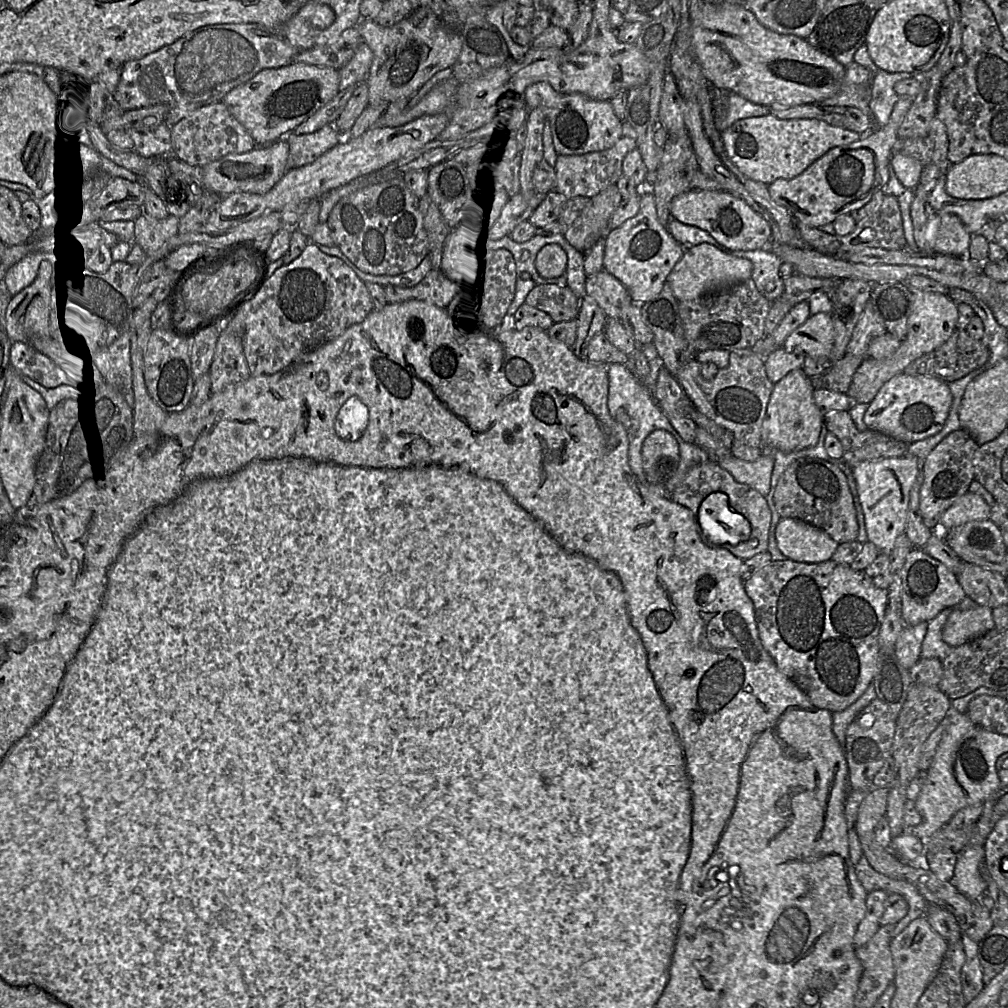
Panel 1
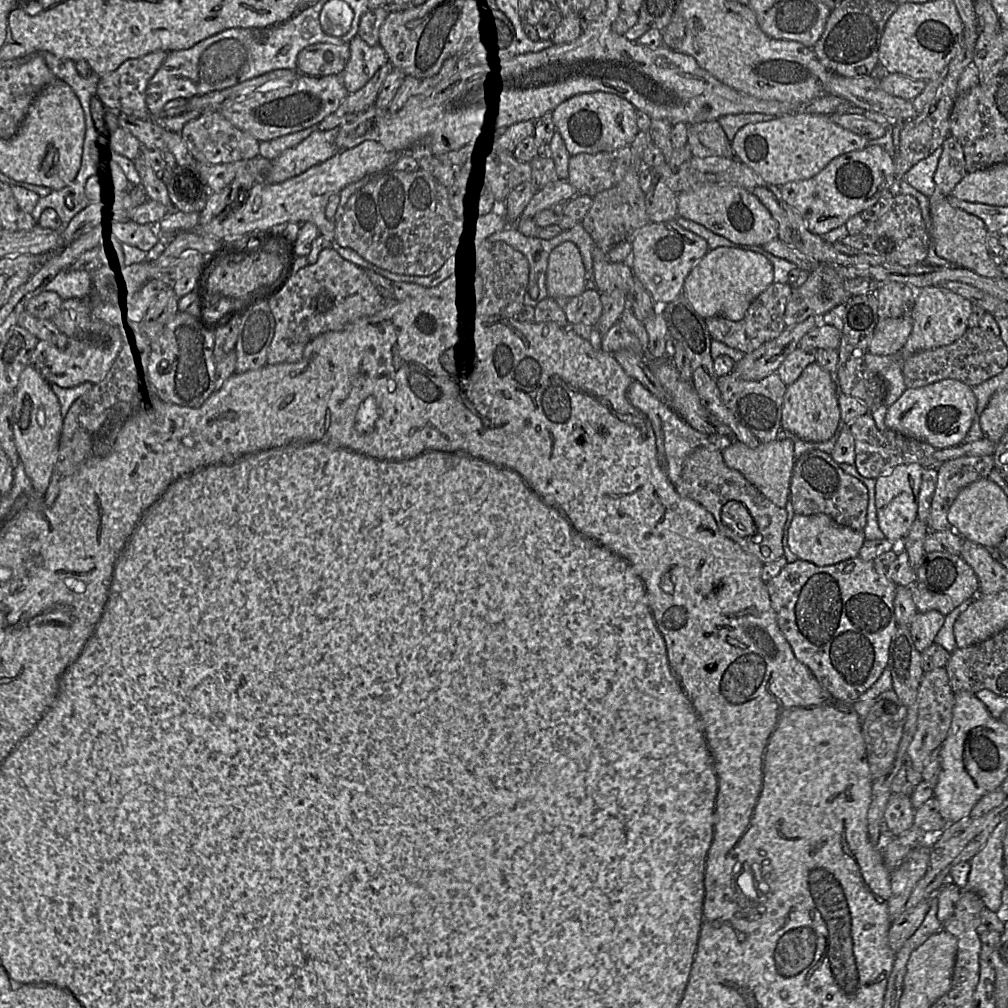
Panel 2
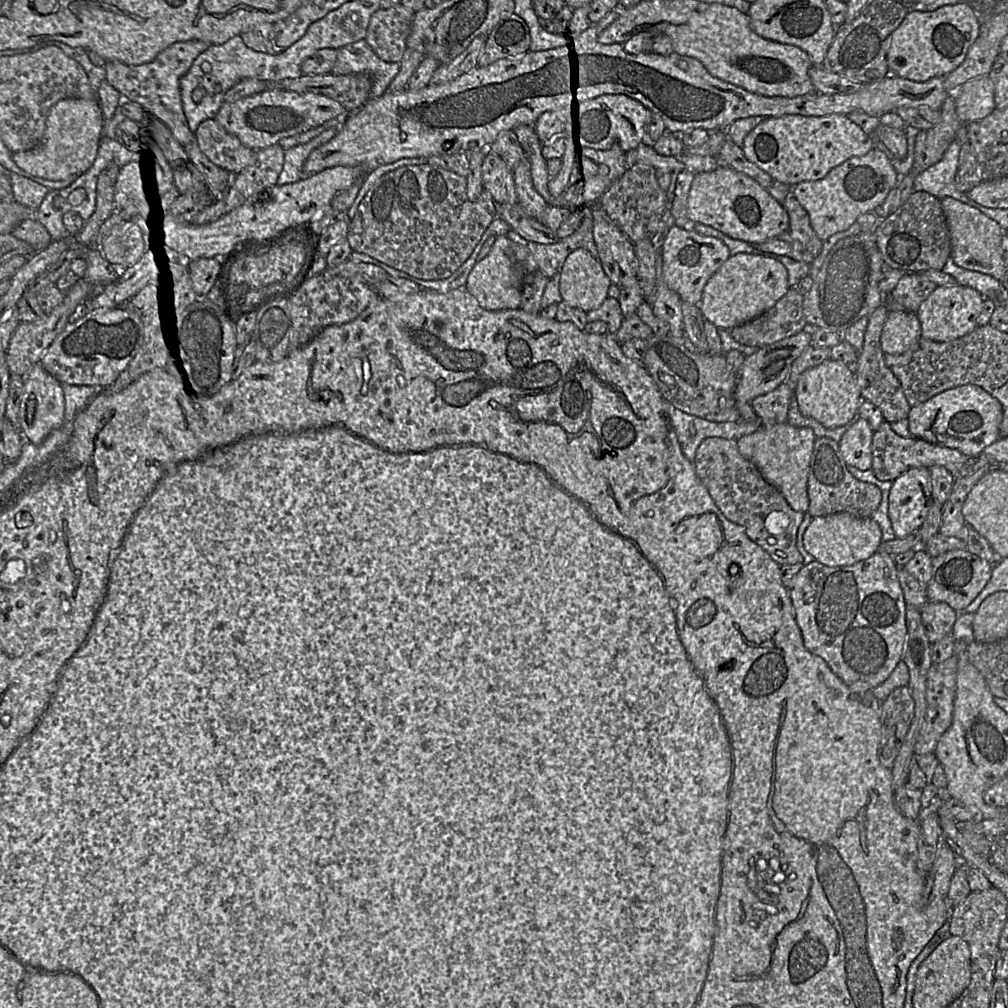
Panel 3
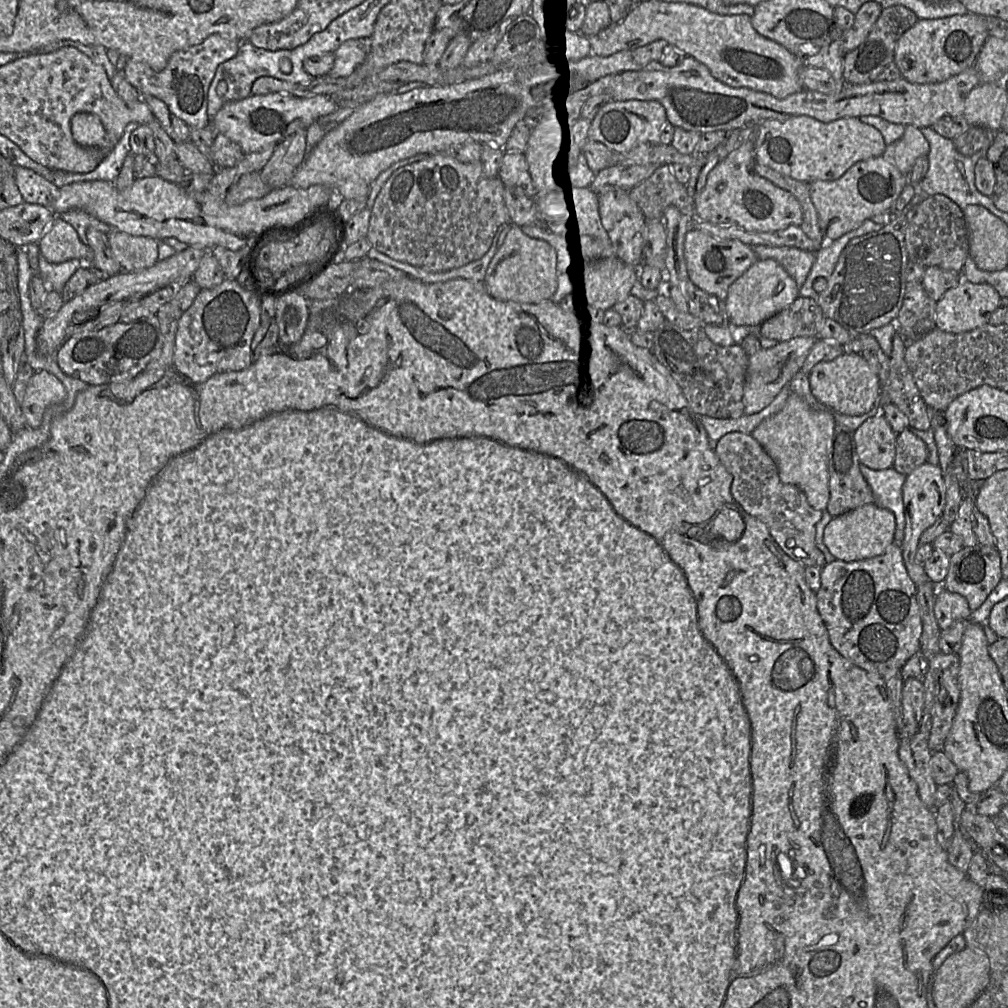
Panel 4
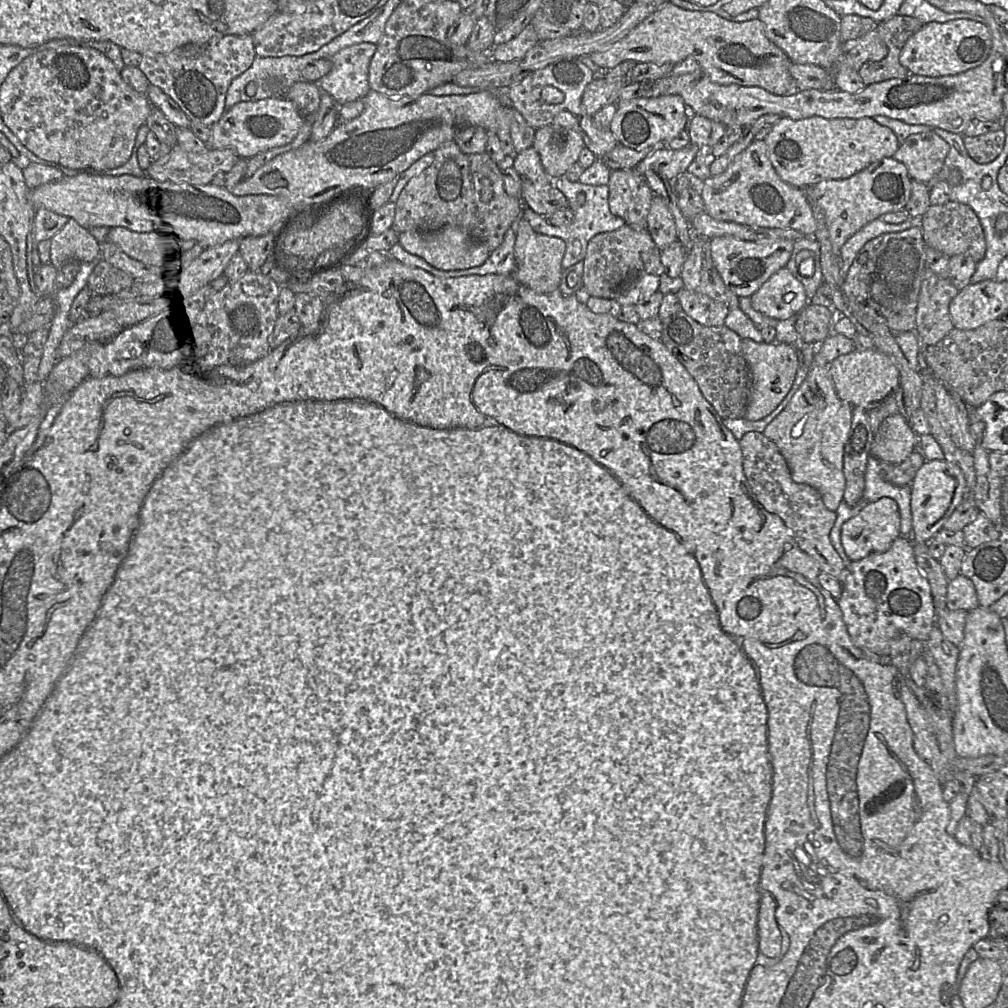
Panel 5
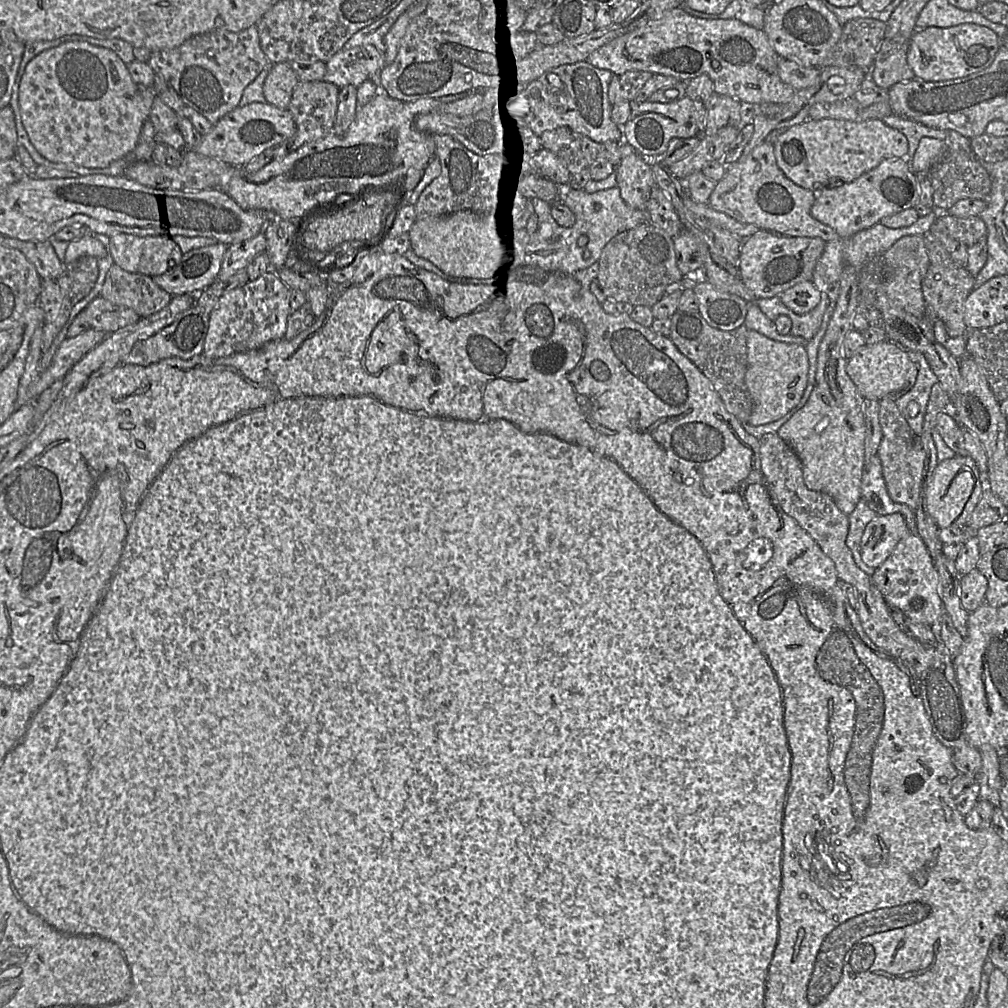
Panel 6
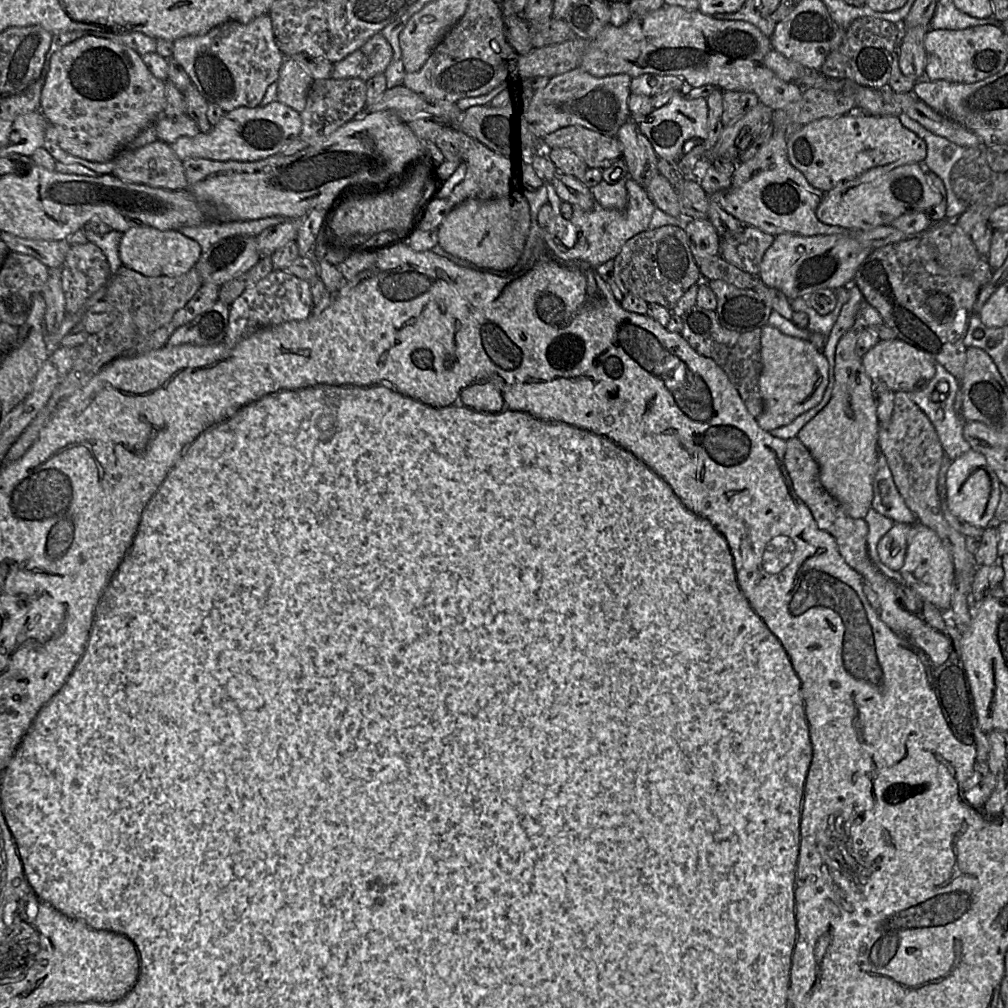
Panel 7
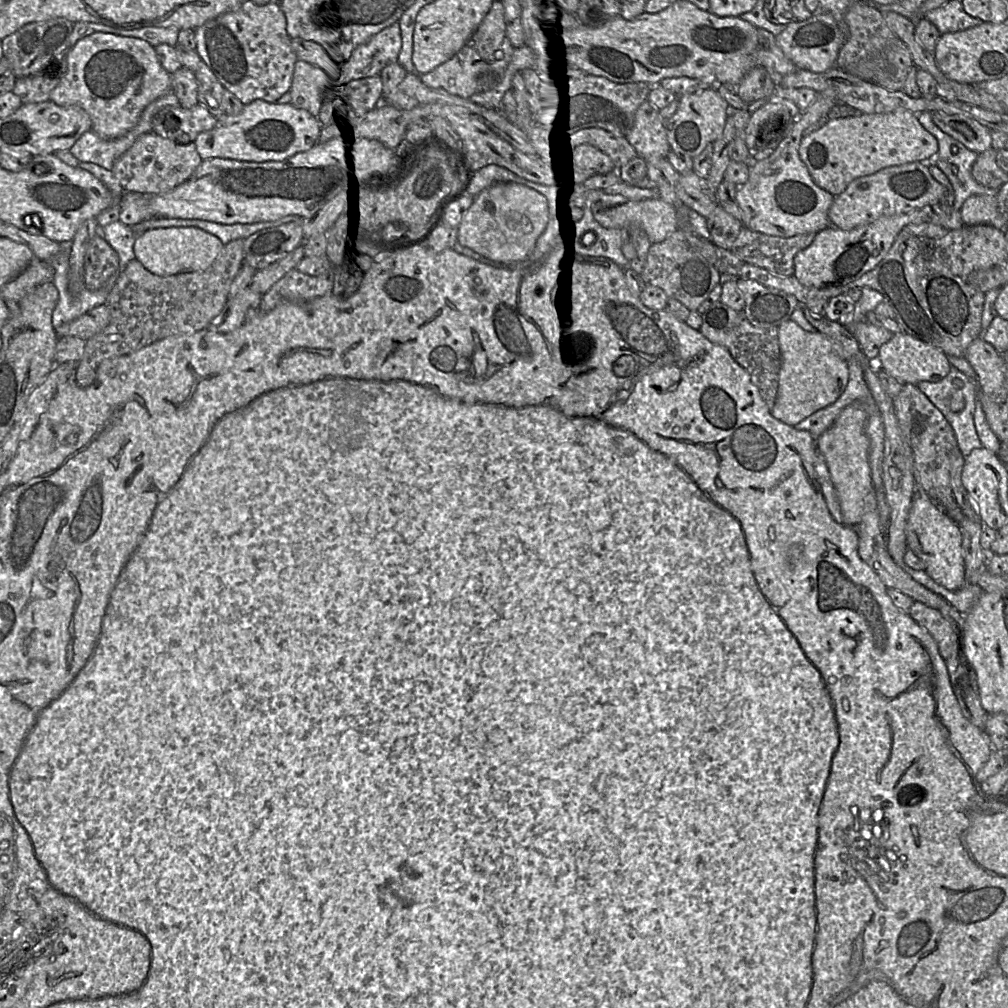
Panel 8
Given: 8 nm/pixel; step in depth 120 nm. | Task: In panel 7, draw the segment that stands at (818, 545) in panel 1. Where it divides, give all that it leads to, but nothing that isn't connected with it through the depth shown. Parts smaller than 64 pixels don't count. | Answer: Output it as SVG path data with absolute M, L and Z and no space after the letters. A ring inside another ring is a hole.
M895 522L877 543L880 562L893 571L899 571L904 564L910 529L911 524Z

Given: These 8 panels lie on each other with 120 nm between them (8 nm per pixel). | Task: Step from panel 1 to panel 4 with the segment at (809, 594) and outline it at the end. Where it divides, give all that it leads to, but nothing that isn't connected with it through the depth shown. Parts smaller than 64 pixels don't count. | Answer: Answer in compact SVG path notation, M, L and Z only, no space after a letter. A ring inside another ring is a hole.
M892 543L880 556L856 562L835 560L821 568L821 586L816 592L817 609L832 646L848 661L879 674L885 681L900 672L906 661L919 653L922 620L917 585L909 577L901 544Z

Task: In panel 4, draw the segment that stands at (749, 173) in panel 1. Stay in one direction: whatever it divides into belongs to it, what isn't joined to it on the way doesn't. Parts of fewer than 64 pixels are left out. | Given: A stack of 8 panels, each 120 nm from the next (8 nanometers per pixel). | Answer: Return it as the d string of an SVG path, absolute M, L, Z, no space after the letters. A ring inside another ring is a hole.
M809 116L763 120L756 127L753 144L756 163L804 183L837 180L854 164L882 156L887 147L881 132L859 118L823 123Z

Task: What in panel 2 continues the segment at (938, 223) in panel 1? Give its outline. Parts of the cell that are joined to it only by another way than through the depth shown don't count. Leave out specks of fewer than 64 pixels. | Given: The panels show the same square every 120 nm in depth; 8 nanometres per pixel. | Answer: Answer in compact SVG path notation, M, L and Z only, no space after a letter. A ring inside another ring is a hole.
M947 200L932 203L929 209L929 233L931 245L937 256L951 264L971 270L991 279L1003 278L999 261L993 258L987 248L987 238L990 235L985 223L966 211L953 207Z

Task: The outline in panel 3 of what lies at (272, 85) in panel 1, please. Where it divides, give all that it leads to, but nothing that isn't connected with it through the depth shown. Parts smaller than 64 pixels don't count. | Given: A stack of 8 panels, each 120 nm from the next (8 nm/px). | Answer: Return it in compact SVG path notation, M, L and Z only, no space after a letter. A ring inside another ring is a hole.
M277 88L226 101L214 119L245 146L258 151L278 144L281 139L306 132L328 120L342 117L345 120L346 116L346 109L340 103L324 95Z

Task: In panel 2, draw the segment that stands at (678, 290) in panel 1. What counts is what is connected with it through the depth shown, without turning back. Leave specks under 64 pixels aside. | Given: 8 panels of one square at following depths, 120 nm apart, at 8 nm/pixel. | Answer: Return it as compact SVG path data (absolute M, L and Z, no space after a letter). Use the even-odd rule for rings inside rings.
M717 247L710 249L690 271L682 295L705 319L722 316L731 321L740 321L751 303L773 283L773 266L765 256L752 251Z

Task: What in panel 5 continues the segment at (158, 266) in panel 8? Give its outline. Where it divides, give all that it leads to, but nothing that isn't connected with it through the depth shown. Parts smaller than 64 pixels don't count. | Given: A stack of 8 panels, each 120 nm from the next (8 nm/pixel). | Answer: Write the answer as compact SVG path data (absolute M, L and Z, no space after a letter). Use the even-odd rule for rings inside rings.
M112 228L108 230L106 241L117 246L130 259L147 266L163 266L171 260L169 238Z

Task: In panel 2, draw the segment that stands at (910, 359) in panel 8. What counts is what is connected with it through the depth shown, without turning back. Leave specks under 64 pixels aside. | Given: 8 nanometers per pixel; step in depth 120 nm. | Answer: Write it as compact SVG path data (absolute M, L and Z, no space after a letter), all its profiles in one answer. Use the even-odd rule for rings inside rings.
M817 363L809 364L800 377L787 386L782 408L781 427L805 441L821 442L833 436L842 423L838 405L839 388L834 374Z

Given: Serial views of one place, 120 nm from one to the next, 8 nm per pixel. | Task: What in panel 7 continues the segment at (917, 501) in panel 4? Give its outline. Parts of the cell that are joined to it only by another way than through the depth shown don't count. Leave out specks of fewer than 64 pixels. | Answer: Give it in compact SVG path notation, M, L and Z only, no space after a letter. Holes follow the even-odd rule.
M969 450L960 457L949 461L944 474L944 482L944 501L952 515L982 529L998 524L994 522L994 516L1003 486L983 454Z

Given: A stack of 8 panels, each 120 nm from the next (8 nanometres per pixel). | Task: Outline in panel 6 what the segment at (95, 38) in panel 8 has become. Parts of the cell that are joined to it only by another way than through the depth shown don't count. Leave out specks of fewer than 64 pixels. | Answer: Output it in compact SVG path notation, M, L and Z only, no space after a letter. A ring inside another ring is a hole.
M68 41L49 48L32 58L11 92L11 103L17 121L26 131L35 149L47 160L85 168L105 168L136 147L156 94L133 81L128 66L108 48L84 41Z

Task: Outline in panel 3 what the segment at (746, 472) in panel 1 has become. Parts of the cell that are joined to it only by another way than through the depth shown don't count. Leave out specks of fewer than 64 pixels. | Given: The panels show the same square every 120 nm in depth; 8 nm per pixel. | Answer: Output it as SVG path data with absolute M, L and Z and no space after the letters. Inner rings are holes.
M784 422L761 427L737 440L737 445L740 454L752 462L764 479L781 492L793 510L806 513L809 507L807 480L816 439L812 428L796 427Z

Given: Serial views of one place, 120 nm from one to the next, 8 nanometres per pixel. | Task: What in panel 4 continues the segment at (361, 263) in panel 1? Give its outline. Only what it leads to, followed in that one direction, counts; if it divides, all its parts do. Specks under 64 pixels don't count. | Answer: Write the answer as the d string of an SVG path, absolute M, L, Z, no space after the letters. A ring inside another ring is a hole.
M445 153L395 170L382 186L371 207L366 239L372 248L390 258L428 272L444 272L482 258L490 249L500 226L510 224L503 201L506 187L498 178L487 178L480 161L461 163Z

